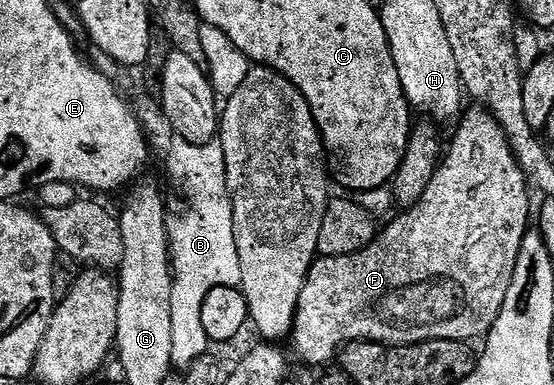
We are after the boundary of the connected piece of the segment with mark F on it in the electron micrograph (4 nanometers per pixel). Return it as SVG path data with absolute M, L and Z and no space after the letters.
M486 109L475 110L479 111L469 112L470 110L468 110L458 120L458 123L460 122L459 128L456 129L455 136L451 139L451 147L449 143L445 154L442 156L433 181L429 181L425 193L421 193L421 197L411 207L399 213L403 215L397 216L398 214L396 214L390 220L392 223L384 231L382 228L376 234L375 240L355 255L342 255L341 257L325 255L316 258L314 265L305 277L305 285L301 289L301 297L297 301L297 309L295 310L295 326L289 336L290 342L295 342L296 353L305 362L330 364L336 358L337 349L349 343L385 343L393 347L406 347L416 343L431 343L435 339L482 340L491 332L492 325L495 324L501 313L501 305L505 305L505 293L509 293L509 281L513 281L513 269L517 269L517 257L521 253L521 241L529 229L527 218L530 215L532 218L533 215L533 207L531 211L532 192L529 190L525 173L521 173L521 165L517 165L517 157L505 137L501 125L491 116L490 111Z

